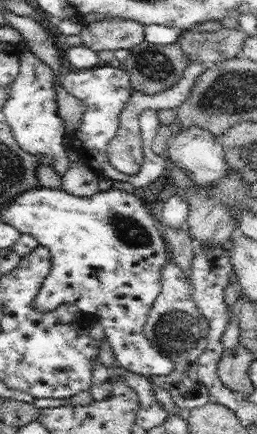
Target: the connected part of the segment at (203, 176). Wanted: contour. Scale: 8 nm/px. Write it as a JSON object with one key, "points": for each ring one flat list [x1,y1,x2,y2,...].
{"points":[[191,126,184,129,177,129,173,137,168,141,166,150,166,159,169,165,175,165,181,168,198,187,211,187,226,177,230,165,225,157,223,146,217,142,209,130,200,126]]}

